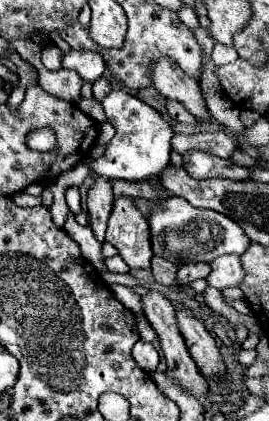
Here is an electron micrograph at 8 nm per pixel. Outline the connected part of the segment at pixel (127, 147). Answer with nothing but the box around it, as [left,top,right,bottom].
[89,90,173,182]

